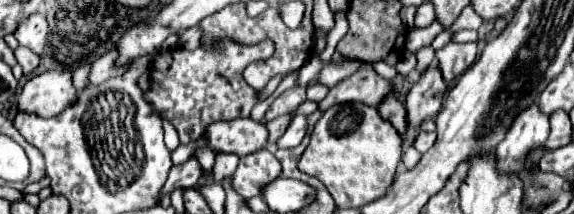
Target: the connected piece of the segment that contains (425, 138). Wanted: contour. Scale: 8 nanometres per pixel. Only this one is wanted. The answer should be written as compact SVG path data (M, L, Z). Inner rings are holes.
M418 131L416 133L416 141L414 141L414 147L420 151L420 153L426 153L436 141L436 133L430 133L430 131Z

